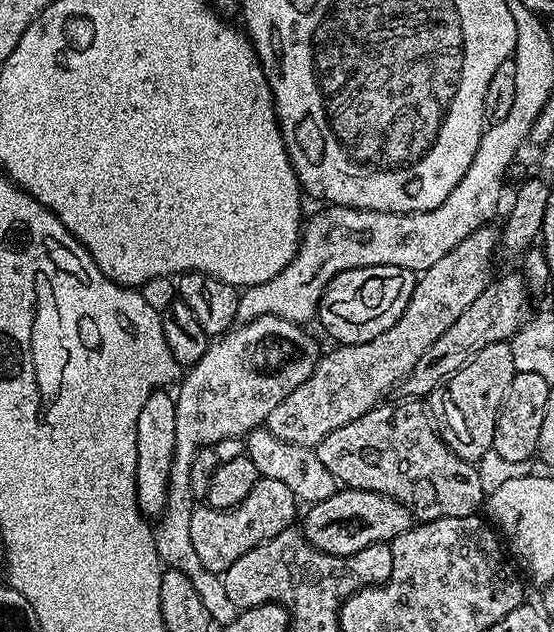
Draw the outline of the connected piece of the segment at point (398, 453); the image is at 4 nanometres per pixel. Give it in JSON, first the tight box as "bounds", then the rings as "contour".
{"bounds":[316,400,484,522],"contour":[[[421,400],[390,404],[379,404],[360,419],[332,431],[316,447],[320,463],[345,488],[388,495],[404,503],[419,522],[475,516],[484,505],[477,464],[460,459],[442,442]]]}

